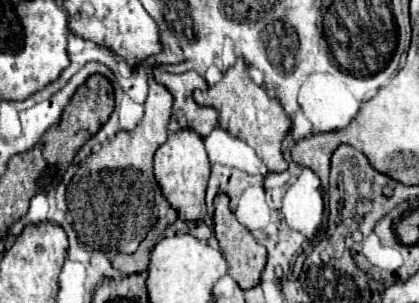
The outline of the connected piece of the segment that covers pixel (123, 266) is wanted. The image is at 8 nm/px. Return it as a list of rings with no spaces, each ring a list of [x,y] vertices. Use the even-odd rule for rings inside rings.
[[[155,225],[153,231],[149,231],[149,235],[145,237],[145,241],[141,243],[141,247],[133,253],[133,255],[125,255],[125,253],[117,253],[111,263],[115,269],[119,269],[123,275],[133,275],[133,273],[141,273],[149,267],[149,255],[151,249],[157,245],[157,241],[161,239],[161,231],[165,229],[165,225]]]

